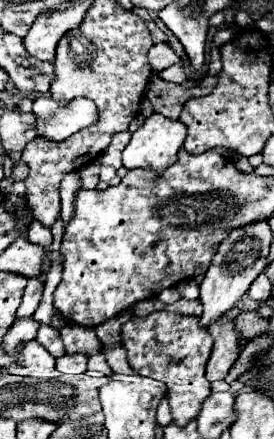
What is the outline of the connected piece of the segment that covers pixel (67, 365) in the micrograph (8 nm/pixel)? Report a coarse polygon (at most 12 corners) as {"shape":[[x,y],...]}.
{"shape":[[82,353],[62,355],[56,367],[66,375],[86,371],[88,357]]}

